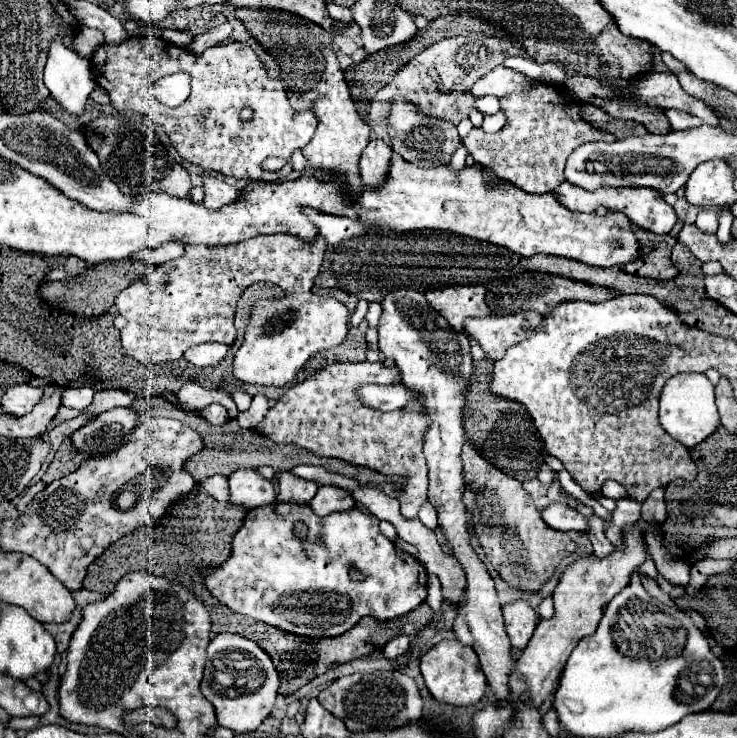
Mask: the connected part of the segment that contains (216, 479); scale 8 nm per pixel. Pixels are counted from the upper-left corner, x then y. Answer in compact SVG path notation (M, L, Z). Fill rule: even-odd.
M212 476L208 480L202 482L202 486L208 490L208 494L212 498L216 498L218 502L230 502L230 492L228 492L228 484L224 484L226 476Z

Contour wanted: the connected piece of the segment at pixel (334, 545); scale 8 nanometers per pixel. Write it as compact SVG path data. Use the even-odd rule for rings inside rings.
M282 502L248 510L242 528L232 538L230 560L214 568L206 566L200 572L212 596L216 596L230 610L286 630L290 634L308 638L340 636L348 632L354 624L358 624L358 620L364 616L372 616L376 620L394 620L418 608L426 600L428 582L428 572L422 568L422 564L404 550L400 552L394 542L380 534L376 516L368 516L360 508L352 508L348 512L334 512L320 518L314 516L308 504L298 506ZM294 522L304 522L308 526L308 536L304 540L296 536ZM318 534L324 536L324 546L316 542ZM350 568L362 572L364 580L350 580ZM314 596L326 596L326 600L330 602L314 602Z

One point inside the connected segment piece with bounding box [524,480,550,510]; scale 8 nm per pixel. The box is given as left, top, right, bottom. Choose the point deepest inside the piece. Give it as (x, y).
(535, 489)

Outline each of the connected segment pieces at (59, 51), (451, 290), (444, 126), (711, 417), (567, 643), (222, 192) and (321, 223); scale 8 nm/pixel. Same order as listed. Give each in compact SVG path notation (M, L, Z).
M54 38L50 42L48 62L46 62L46 68L44 68L44 84L50 90L50 94L54 96L54 100L60 102L62 108L68 114L72 114L72 116L80 116L84 112L88 96L96 88L96 80L94 80L94 72L92 72L90 60L80 56L72 48L68 48L60 38Z
M446 286L426 292L426 300L456 332L462 332L462 320L466 316L490 314L484 302L484 286Z
M406 98L392 100L392 108L390 108L390 116L388 116L388 134L392 140L394 152L398 152L406 162L416 164L416 166L448 164L460 144L458 130L450 120L440 120L440 118L432 118L428 114L422 114Z
M676 374L660 394L660 424L662 428L686 448L694 448L706 440L718 426L720 416L714 402L714 386L704 374Z
M632 524L628 526L628 532L624 532L624 550L614 550L614 554L602 560L598 560L596 556L586 556L566 568L552 596L556 610L554 616L550 620L542 620L536 626L528 648L516 662L514 676L510 678L510 688L514 688L514 696L518 696L518 692L526 692L526 698L538 706L546 696L550 696L554 682L558 674L564 670L566 660L570 652L576 648L578 640L594 632L598 620L602 618L602 608L630 584L630 576L644 564L646 554L642 540L642 532L636 524Z
M204 176L204 190L206 190L206 196L202 204L206 204L206 208L222 208L238 198L238 190L218 178Z
M306 208L306 216L314 220L314 224L320 228L320 236L326 240L326 244L338 244L340 240L366 234L366 226L358 220L314 212L312 208Z

